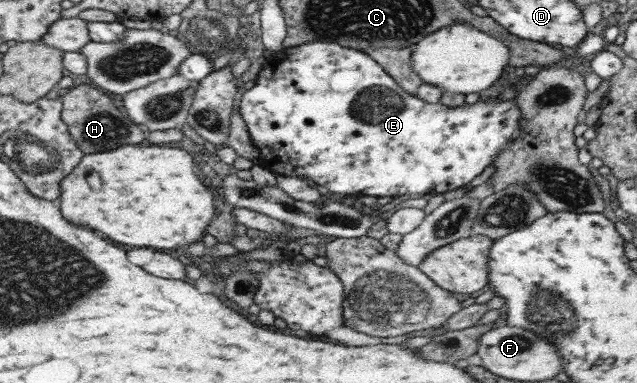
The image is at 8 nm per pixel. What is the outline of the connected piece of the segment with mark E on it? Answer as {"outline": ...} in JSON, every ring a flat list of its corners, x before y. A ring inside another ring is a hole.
{"outline":[[324,41,283,47,282,50,269,57,259,72,255,85,242,96,238,111,246,121,252,143,260,155,264,157,267,169,279,172,280,176,300,177,315,186,322,185,332,193,352,196,364,202,370,202,376,198,390,200,394,197,411,194,430,197,464,187,476,176,482,174,486,167,492,165,502,150,515,142,524,130,522,128,522,113,520,113,520,107,514,99,498,101,496,98,490,102,476,102,473,105,466,103,456,107,448,107,440,102,426,102,412,93,402,90,402,87,387,74,382,66,364,51]]}

